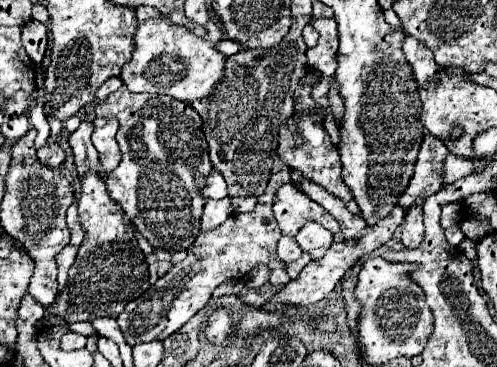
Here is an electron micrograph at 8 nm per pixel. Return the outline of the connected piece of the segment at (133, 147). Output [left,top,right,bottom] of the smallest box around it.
[96,86,212,252]

